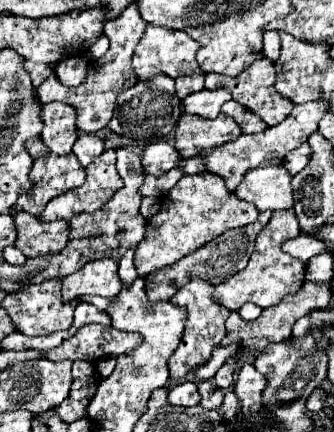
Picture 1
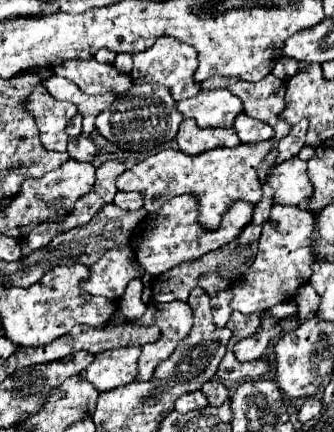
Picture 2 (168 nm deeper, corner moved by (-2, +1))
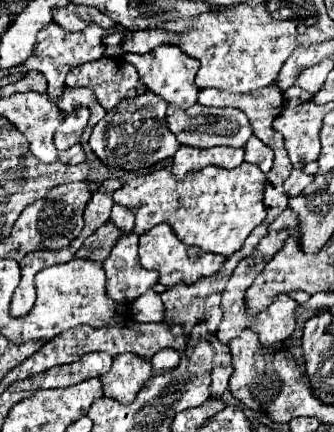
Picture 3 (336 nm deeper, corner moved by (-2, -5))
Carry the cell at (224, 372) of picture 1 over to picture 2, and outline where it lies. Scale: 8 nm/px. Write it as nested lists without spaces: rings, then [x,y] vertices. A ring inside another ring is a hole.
[[[258,327],[258,331],[256,331],[254,337],[246,339],[246,341],[238,341],[234,345],[234,355],[242,363],[244,361],[254,361],[254,359],[258,359],[264,353],[266,347],[268,347],[268,331],[264,331],[264,329]]]

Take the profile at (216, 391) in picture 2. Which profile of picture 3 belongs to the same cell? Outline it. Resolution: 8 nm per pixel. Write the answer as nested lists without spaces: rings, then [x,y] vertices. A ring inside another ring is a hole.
[[[218,365],[212,369],[212,397],[220,397],[226,387],[228,387],[228,379],[232,377],[232,365]]]

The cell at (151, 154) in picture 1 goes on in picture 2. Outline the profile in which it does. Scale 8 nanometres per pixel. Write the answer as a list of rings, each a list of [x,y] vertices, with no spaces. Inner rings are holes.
[[[302,119],[300,123],[292,125],[290,133],[282,139],[272,137],[268,141],[258,141],[258,143],[252,143],[252,145],[240,143],[236,147],[208,149],[206,153],[200,153],[200,155],[194,155],[194,157],[190,157],[182,151],[176,151],[176,149],[164,149],[156,155],[150,155],[144,161],[136,163],[134,167],[126,169],[118,177],[116,187],[120,191],[140,191],[140,193],[144,193],[144,207],[148,209],[148,213],[158,211],[174,195],[194,193],[194,195],[198,195],[198,201],[200,201],[198,221],[206,229],[216,229],[220,225],[222,213],[230,207],[230,203],[242,199],[242,201],[256,205],[260,201],[260,197],[262,197],[260,185],[262,183],[260,183],[258,173],[256,173],[260,163],[274,149],[278,153],[278,157],[276,157],[278,163],[298,155],[298,151],[302,149],[302,143],[306,143],[306,131],[308,131],[308,123]]]

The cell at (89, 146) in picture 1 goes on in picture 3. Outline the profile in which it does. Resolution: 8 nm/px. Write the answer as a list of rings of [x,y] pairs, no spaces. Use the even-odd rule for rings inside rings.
[[[74,145],[66,151],[58,151],[58,161],[66,163],[66,165],[76,165],[76,163],[82,163],[84,159],[86,159],[86,155],[82,151],[82,145]]]

